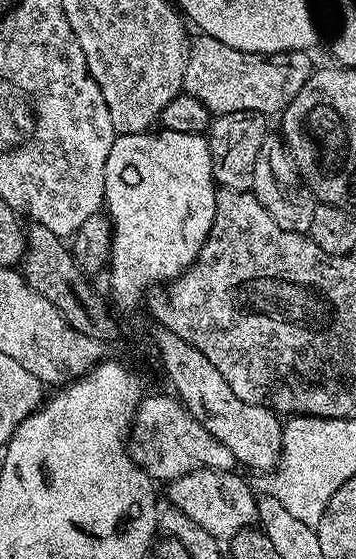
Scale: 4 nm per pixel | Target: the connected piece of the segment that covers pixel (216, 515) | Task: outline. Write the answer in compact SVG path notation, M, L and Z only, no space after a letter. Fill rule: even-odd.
M195 469L192 473L181 475L175 481L166 486L167 497L170 508L181 511L197 523L197 527L205 527L209 535L220 539L230 539L237 535L237 531L250 529L257 521L257 497L250 484L243 482L241 478L234 477L236 474L231 471L220 471L217 469Z

